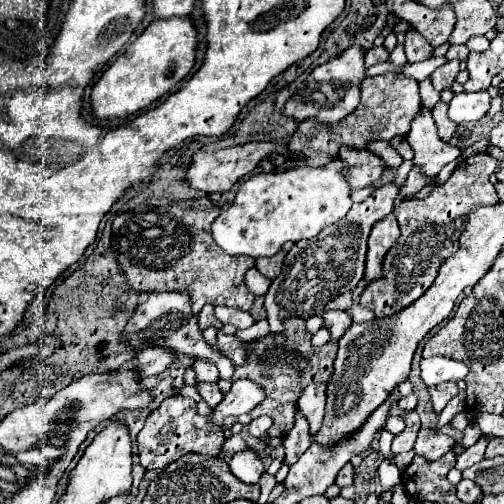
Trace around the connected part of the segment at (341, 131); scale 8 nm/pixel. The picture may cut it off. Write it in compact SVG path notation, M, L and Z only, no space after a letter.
M396 72L366 78L362 82L360 106L352 114L348 114L344 120L336 124L322 124L318 120L300 122L300 128L296 130L292 142L288 144L292 154L286 156L272 154L270 160L276 164L276 170L288 170L296 166L324 166L328 160L338 156L342 146L364 150L374 140L392 140L396 136L406 136L420 108L422 106L416 80Z

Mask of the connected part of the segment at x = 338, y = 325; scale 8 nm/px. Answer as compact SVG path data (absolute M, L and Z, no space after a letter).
M330 310L324 314L324 320L326 320L326 328L330 330L332 338L334 340L340 340L340 336L350 328L352 324L352 318L348 312L342 312L342 310Z

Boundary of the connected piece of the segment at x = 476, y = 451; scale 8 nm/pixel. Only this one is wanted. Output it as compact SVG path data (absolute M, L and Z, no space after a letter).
M482 436L474 446L470 446L470 448L466 448L460 456L458 456L458 462L456 462L456 468L458 470L466 470L466 468L470 468L472 464L476 464L476 462L480 462L480 460L484 460L484 452L486 452L486 446L488 446L488 438L486 436Z

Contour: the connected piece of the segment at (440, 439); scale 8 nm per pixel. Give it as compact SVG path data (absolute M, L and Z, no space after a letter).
M420 428L418 432L418 440L414 444L414 452L426 456L426 460L438 460L442 458L454 444L454 438L450 438L448 434L442 434L438 430L428 430L428 428Z

